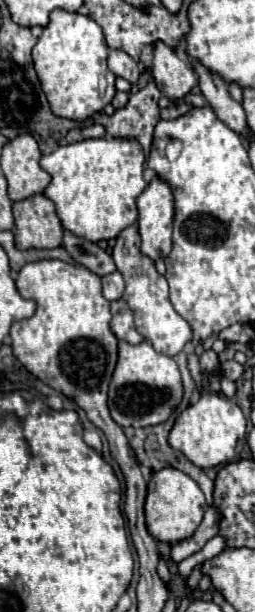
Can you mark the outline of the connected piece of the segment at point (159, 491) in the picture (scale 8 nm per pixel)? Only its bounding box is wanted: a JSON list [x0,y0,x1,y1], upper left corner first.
[144,467,206,543]

